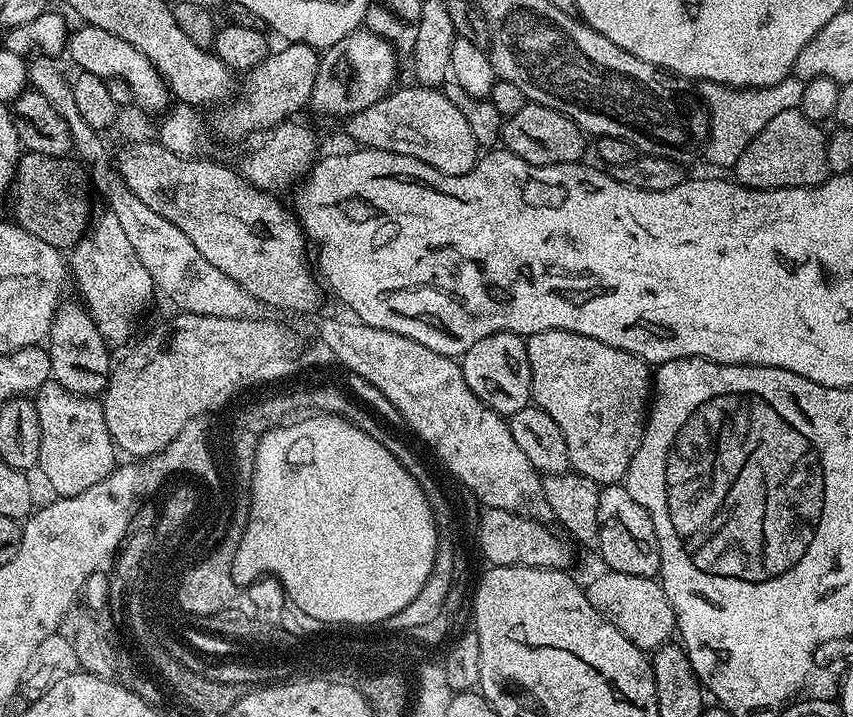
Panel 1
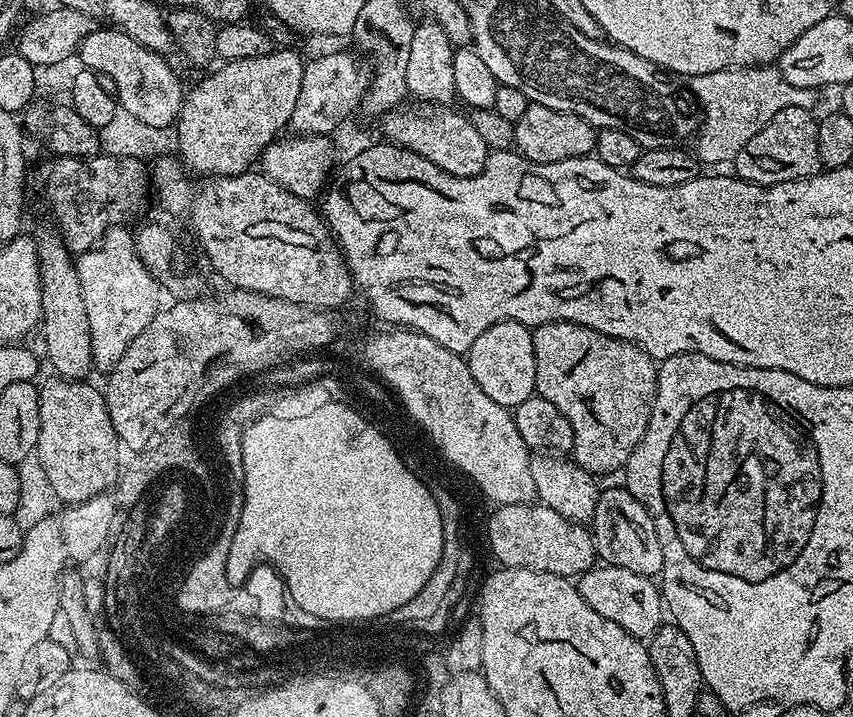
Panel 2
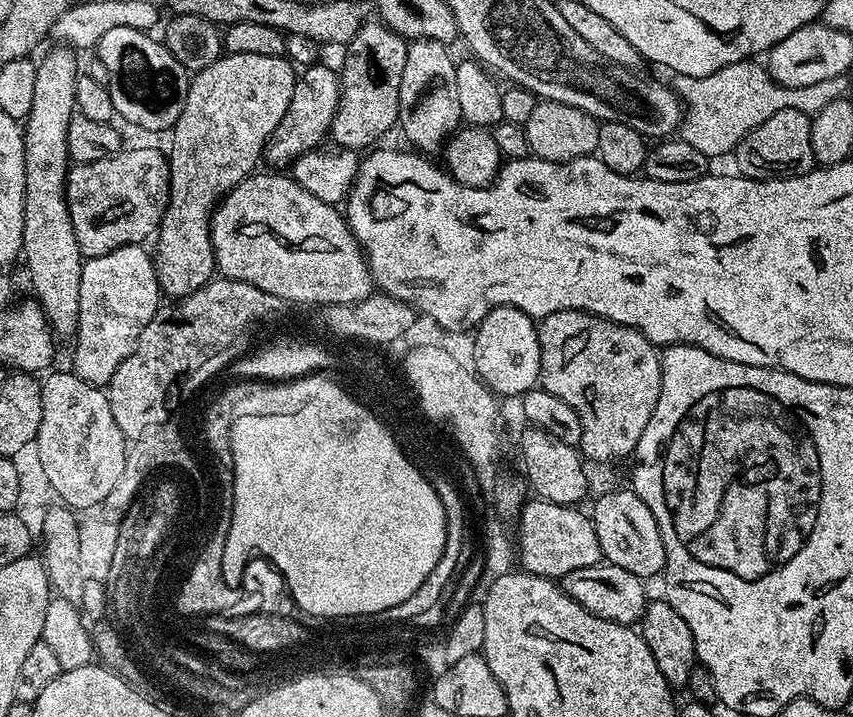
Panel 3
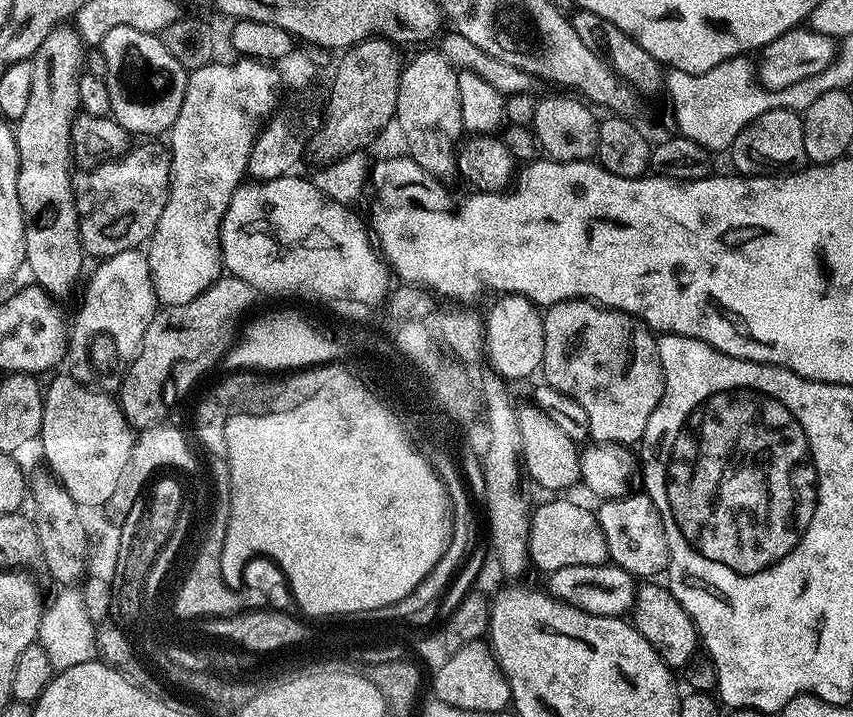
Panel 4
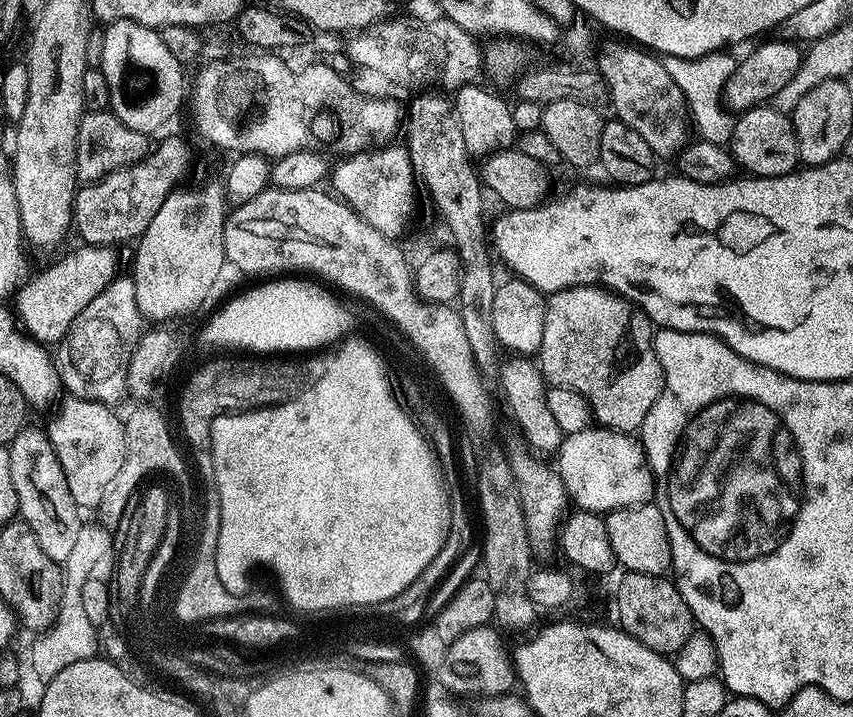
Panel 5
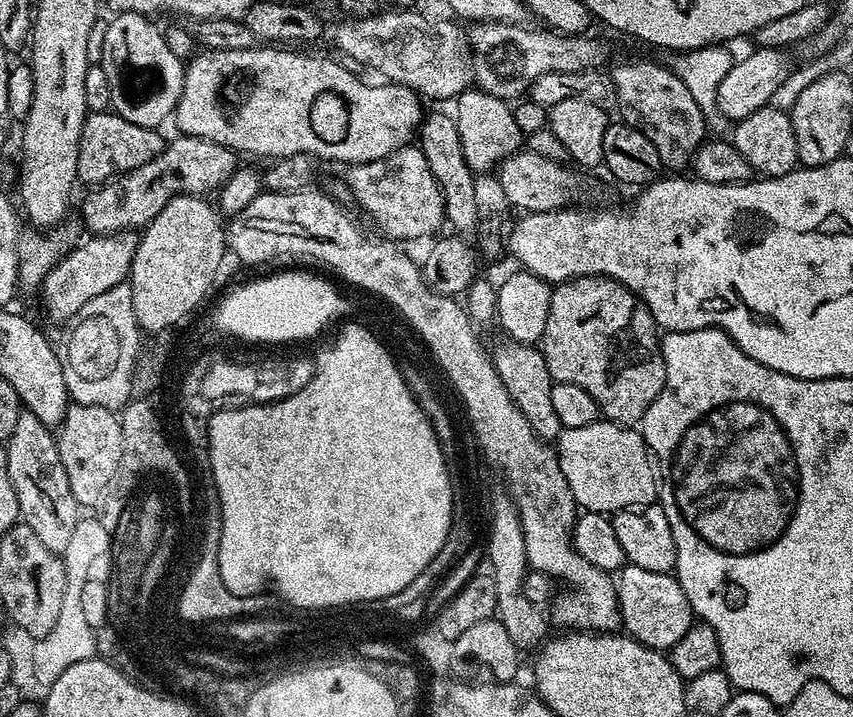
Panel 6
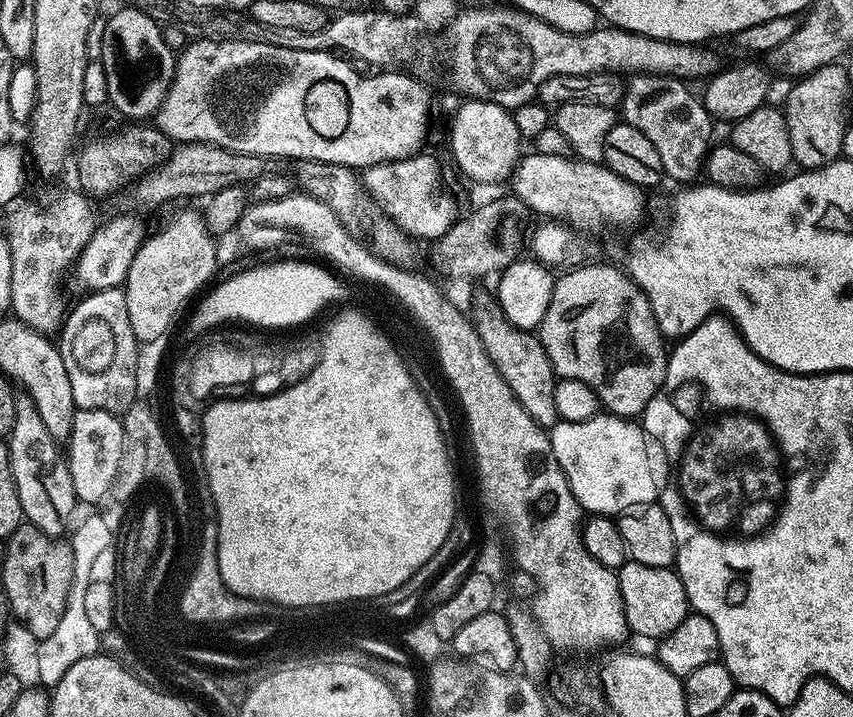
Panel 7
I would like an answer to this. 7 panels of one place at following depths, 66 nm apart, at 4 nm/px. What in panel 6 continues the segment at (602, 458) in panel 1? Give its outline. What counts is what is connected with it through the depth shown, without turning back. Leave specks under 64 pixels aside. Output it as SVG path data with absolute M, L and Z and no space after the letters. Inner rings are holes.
M579 276L552 289L542 351L553 381L574 382L574 386L582 386L582 390L594 398L603 419L621 426L636 426L643 421L646 410L650 410L666 382L661 337L656 336L656 332L658 325L650 310L625 284L608 276Z

